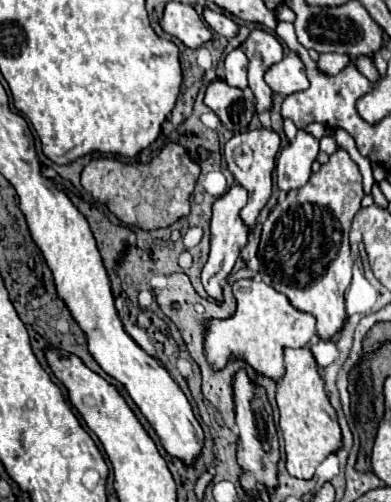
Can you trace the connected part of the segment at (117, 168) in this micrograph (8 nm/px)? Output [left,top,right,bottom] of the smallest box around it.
[82,142,200,230]

